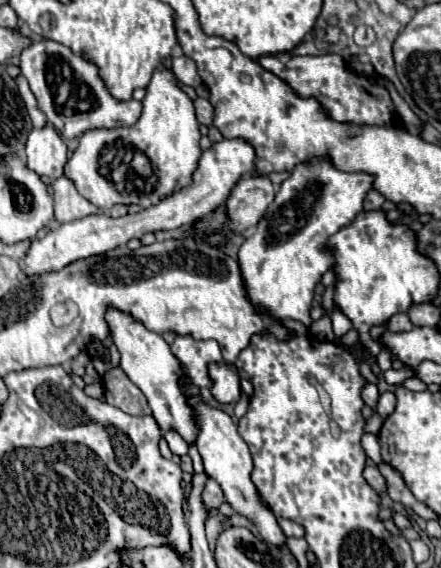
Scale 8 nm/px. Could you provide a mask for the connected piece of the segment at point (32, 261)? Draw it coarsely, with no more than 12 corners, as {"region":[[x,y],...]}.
{"region":[[245,140],[203,152],[191,186],[137,214],[91,214],[31,242],[25,274],[189,226],[255,166]]}

